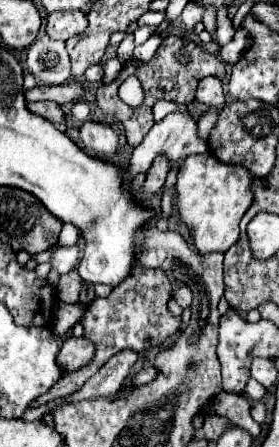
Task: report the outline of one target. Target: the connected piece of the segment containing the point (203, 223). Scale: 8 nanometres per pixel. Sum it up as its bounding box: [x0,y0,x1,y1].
[177,152,251,252]

